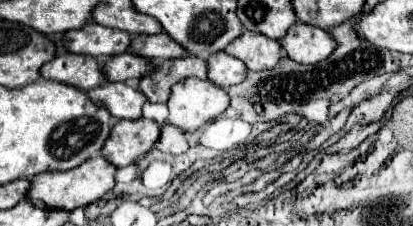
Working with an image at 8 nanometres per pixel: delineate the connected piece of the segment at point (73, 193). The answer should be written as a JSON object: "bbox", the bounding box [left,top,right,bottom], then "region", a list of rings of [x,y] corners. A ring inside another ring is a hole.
{"bbox":[29,157,117,209],"region":[[[93,157],[85,161],[85,165],[79,165],[77,169],[69,171],[53,171],[53,173],[41,173],[33,177],[33,189],[29,189],[29,199],[37,207],[49,207],[49,209],[77,209],[87,207],[89,203],[101,199],[107,191],[115,187],[115,173],[117,167],[109,163],[103,157]]]}

